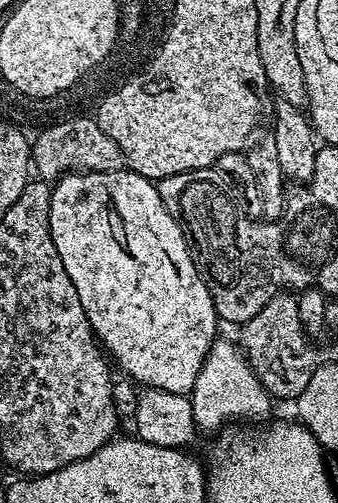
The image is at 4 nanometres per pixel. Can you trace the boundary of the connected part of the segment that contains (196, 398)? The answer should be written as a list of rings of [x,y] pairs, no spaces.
[[[224,337],[218,338],[211,345],[203,361],[203,369],[199,369],[199,377],[195,377],[191,398],[193,420],[202,432],[213,431],[223,426],[228,419],[261,419],[268,413],[271,404],[271,397],[251,369],[245,352],[234,340],[232,343]]]

